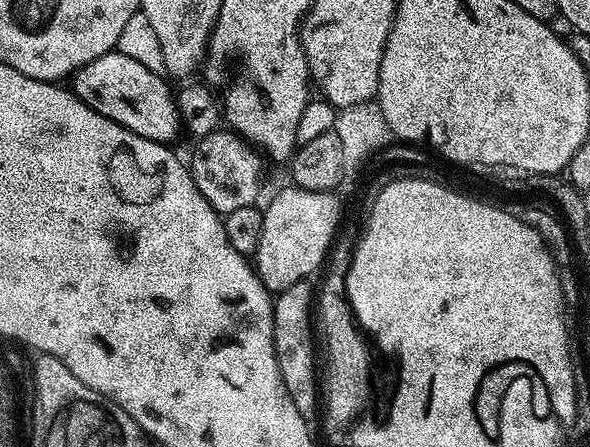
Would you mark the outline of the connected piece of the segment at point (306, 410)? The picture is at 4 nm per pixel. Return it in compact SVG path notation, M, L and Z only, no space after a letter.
M301 278L287 290L281 291L273 299L274 304L274 347L280 376L292 396L292 404L304 416L304 420L313 423L320 414L320 382L314 379L314 334L310 331L310 305L316 302L316 286L310 278Z

